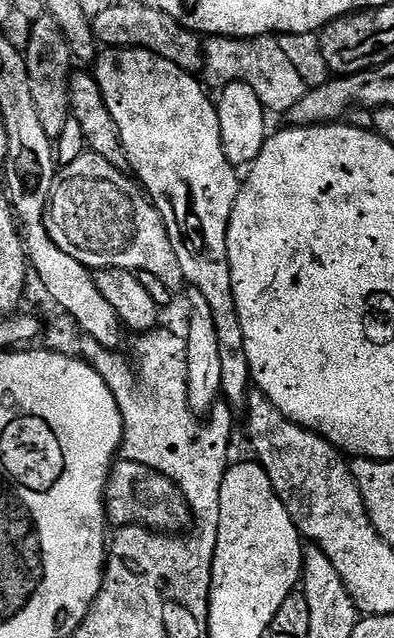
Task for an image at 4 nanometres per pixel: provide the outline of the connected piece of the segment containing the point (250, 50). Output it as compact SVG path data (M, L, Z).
M213 36L204 43L206 75L210 74L218 84L246 82L259 96L266 111L288 115L303 100L306 84L303 76L295 72L286 53L280 48L278 39L273 36L264 38L223 38Z

